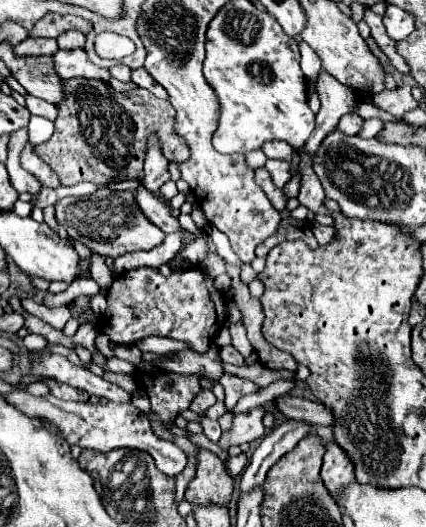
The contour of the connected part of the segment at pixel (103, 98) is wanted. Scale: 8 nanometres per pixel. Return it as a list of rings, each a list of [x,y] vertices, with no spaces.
[[[74,77],[62,81],[62,85],[64,99],[56,105],[56,131],[46,143],[34,147],[34,153],[50,165],[62,185],[140,179],[150,135],[158,137],[162,151],[168,151],[168,161],[182,163],[190,159],[188,143],[174,131],[176,111],[168,101],[150,95],[146,89],[118,93],[108,83],[96,79]]]

